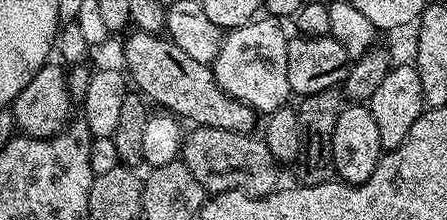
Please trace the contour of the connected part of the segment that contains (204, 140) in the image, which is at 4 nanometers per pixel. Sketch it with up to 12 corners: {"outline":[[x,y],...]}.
{"outline":[[196,126],[181,161],[211,195],[276,190],[258,134]]}

